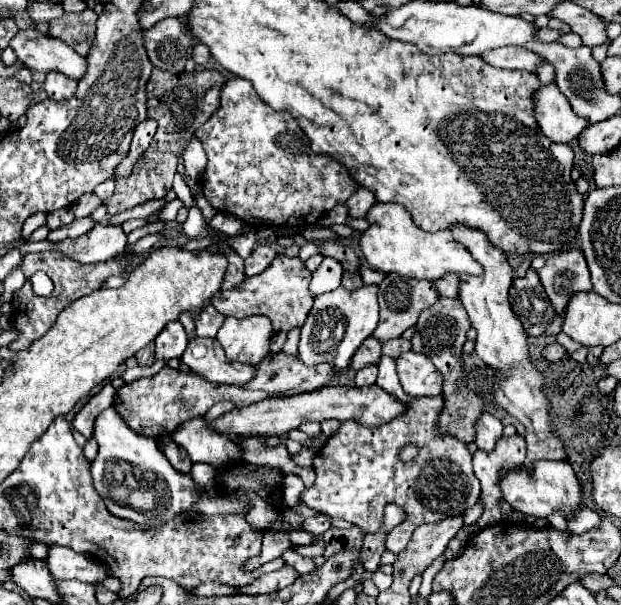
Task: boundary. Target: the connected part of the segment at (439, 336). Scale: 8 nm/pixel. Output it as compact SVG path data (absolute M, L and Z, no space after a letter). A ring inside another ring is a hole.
M441 297L433 307L429 307L427 311L421 313L417 325L415 325L415 335L411 339L413 351L421 351L425 353L433 365L441 371L443 375L443 397L445 397L445 405L443 411L439 415L439 425L437 431L441 431L441 435L453 435L455 439L461 439L463 443L471 443L473 435L475 435L475 419L483 413L483 401L481 397L477 397L473 391L469 391L465 387L465 375L463 375L463 361L461 361L461 351L463 351L463 343L467 341L467 331L471 329L467 311L463 309L459 299L445 299Z

